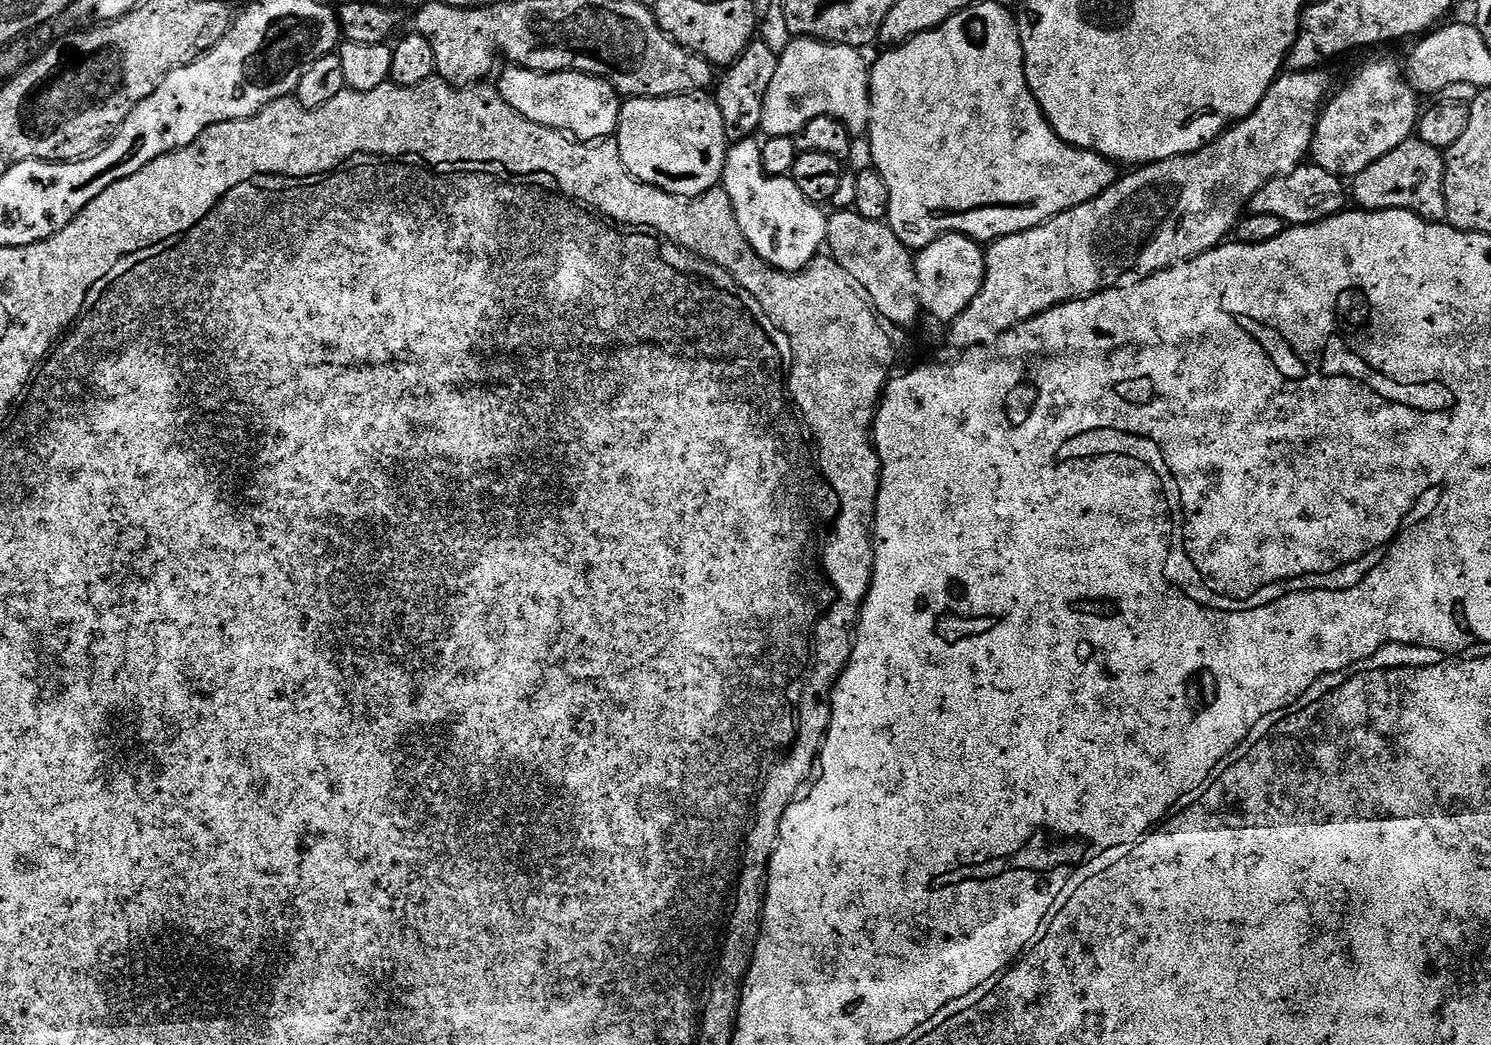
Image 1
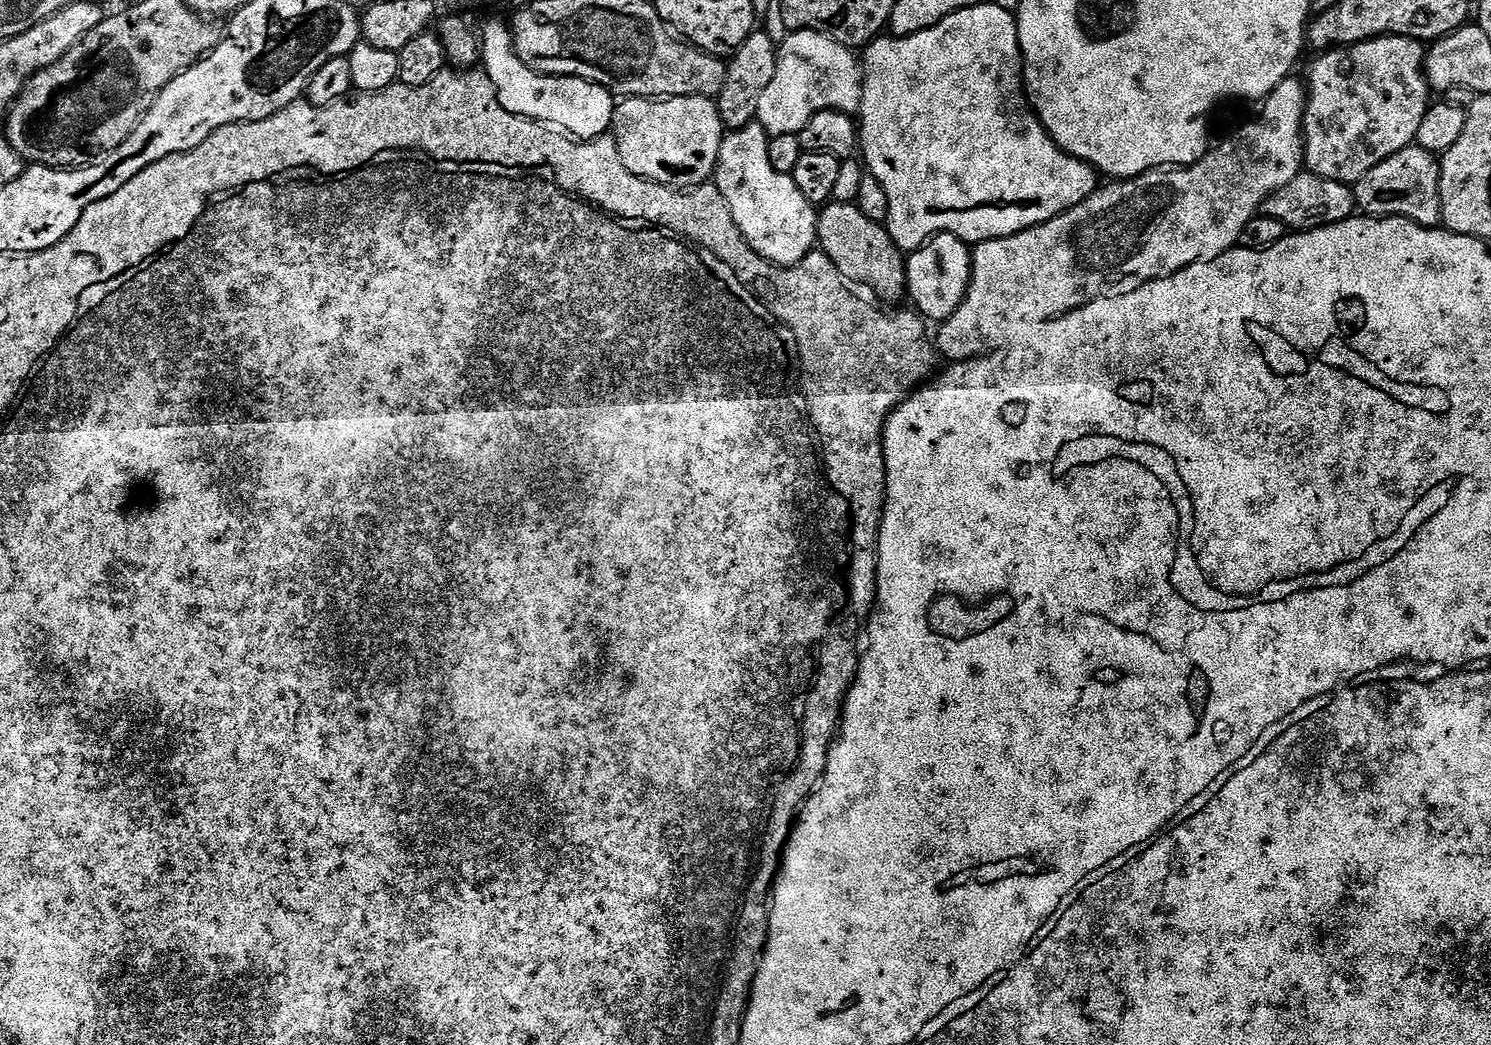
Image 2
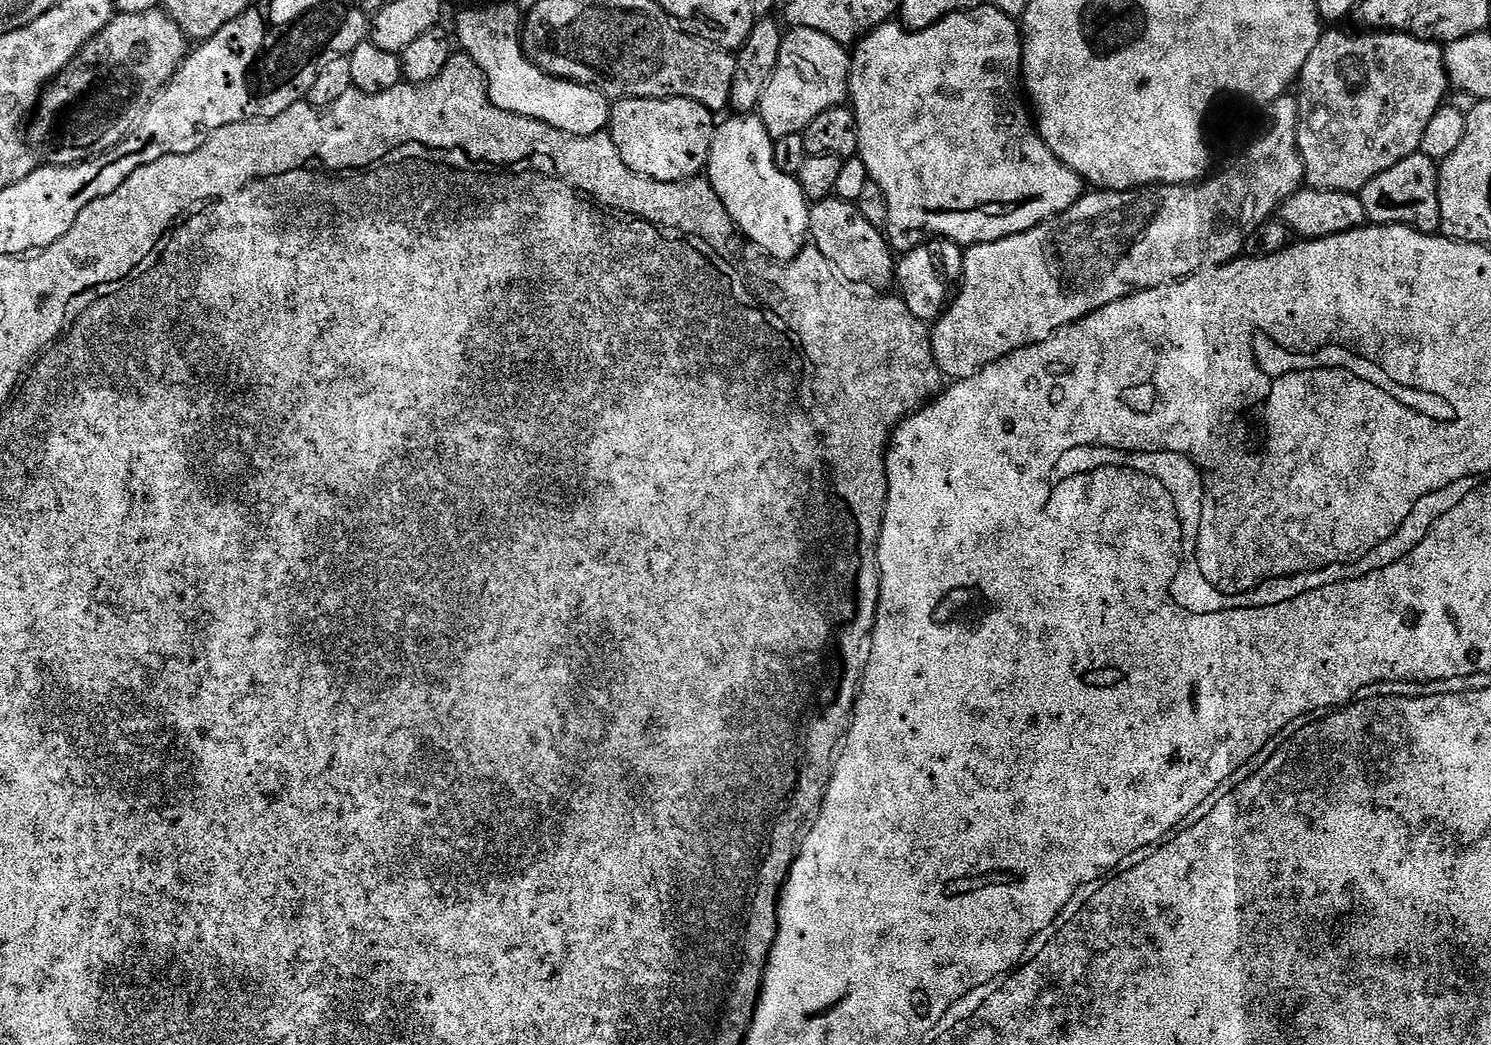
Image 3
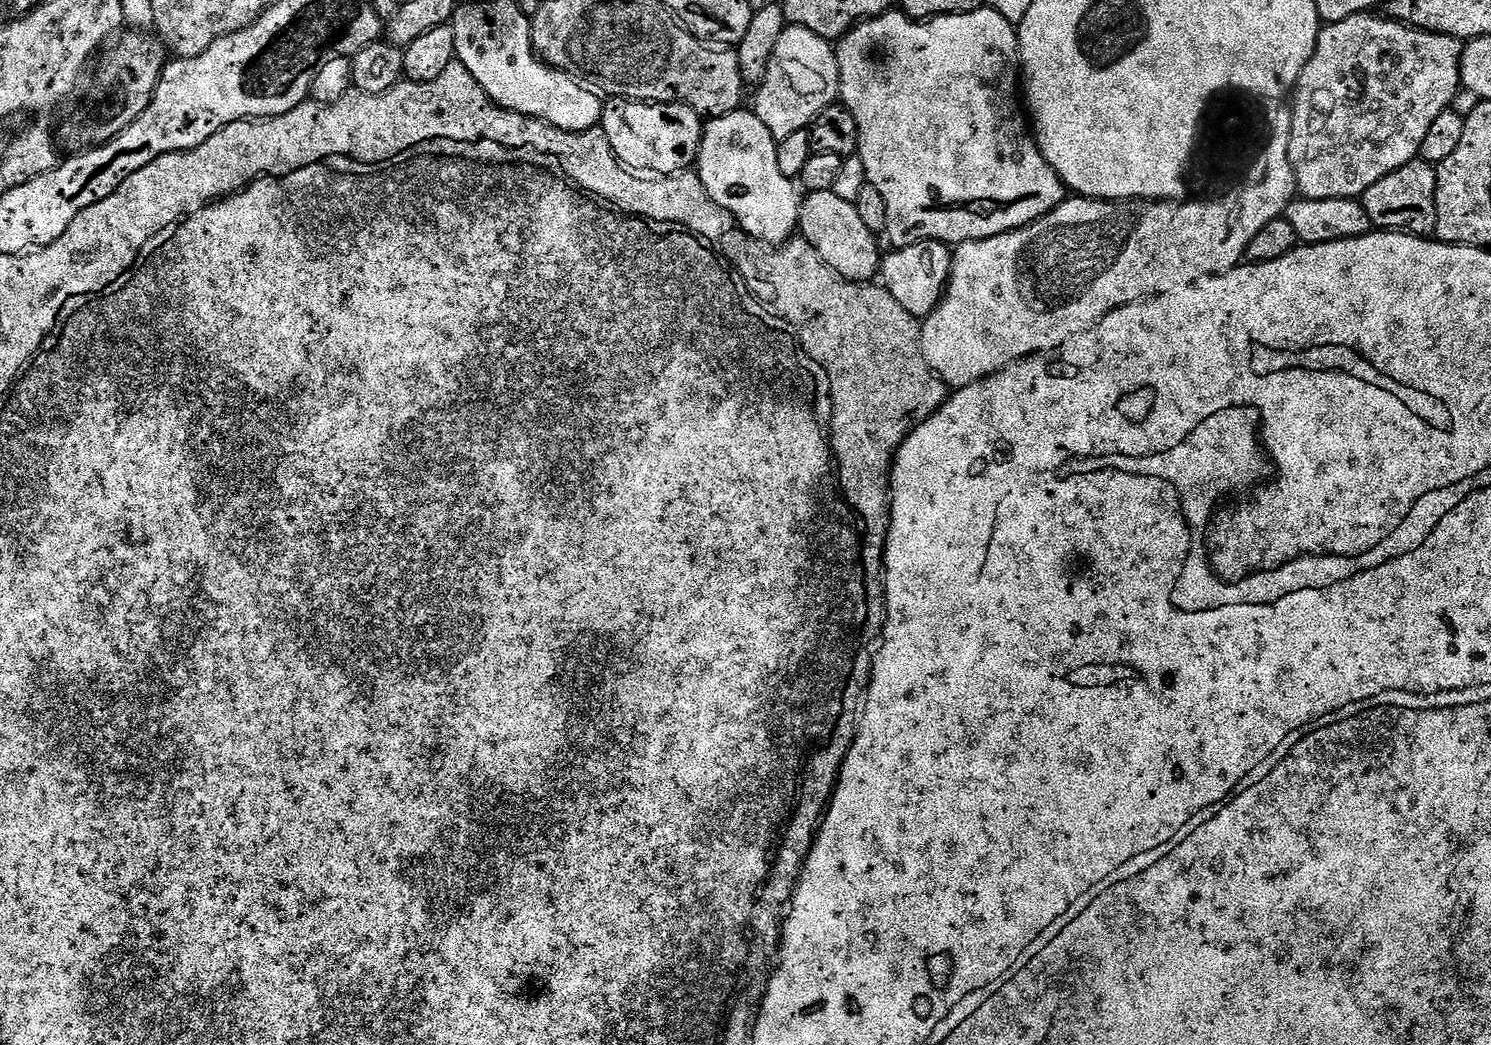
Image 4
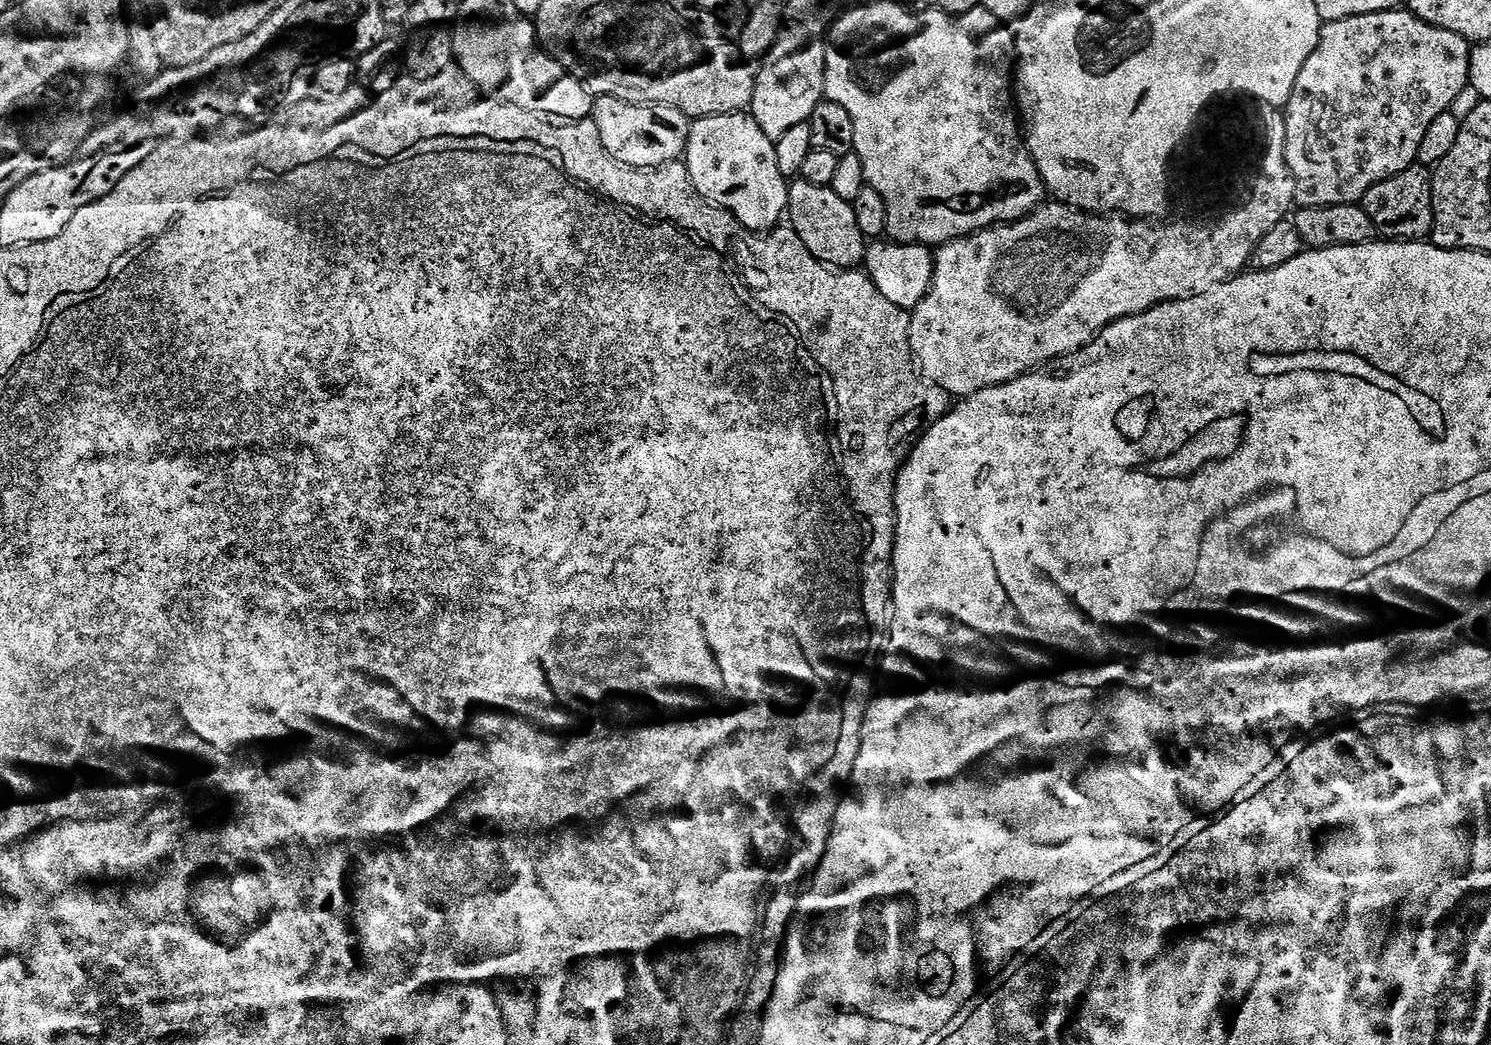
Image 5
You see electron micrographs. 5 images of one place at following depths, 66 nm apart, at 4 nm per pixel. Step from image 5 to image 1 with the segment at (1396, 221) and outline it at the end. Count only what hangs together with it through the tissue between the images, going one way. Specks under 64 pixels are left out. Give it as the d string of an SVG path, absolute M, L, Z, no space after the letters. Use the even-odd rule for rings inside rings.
M1413 138L1402 142L1398 150L1390 150L1386 158L1378 158L1374 166L1366 166L1362 174L1351 181L1350 196L1355 207L1366 212L1381 212L1405 208L1424 220L1447 221L1446 198L1444 197L1444 157L1441 149Z

